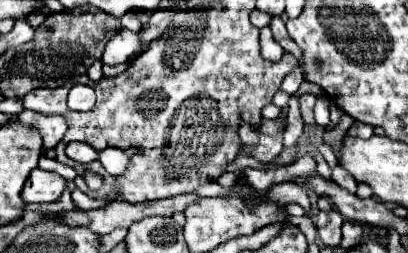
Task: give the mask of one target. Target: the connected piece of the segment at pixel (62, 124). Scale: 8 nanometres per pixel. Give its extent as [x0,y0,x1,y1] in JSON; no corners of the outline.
[18,109,68,155]

